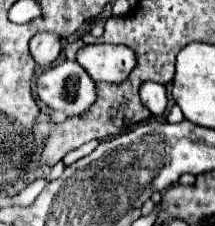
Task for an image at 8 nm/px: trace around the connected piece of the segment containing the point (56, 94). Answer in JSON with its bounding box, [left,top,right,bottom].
[36,62,96,116]

